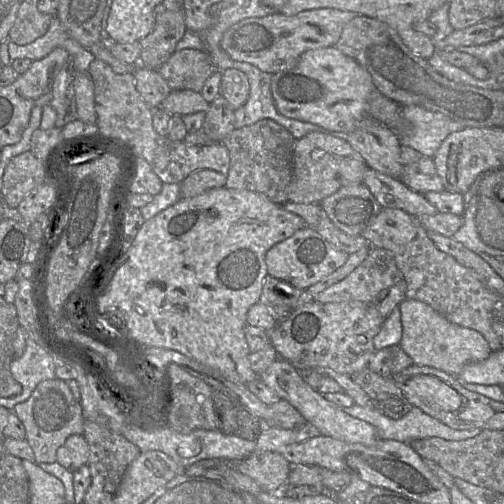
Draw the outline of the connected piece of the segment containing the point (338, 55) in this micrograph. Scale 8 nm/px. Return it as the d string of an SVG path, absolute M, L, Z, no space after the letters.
M335 46L304 52L295 66L271 75L270 90L278 112L288 118L350 133L366 115L370 94L376 90L371 75Z

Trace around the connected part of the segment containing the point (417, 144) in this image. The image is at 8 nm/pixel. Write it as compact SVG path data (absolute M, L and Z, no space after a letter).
M418 105L402 106L402 115L408 128L399 135L400 145L409 146L429 158L433 158L449 134L464 128L443 114Z

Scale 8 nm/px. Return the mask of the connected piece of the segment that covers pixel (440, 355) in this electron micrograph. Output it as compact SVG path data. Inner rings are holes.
M406 298L399 304L399 308L403 328L400 347L412 359L412 364L437 368L457 377L465 365L483 361L492 352L488 342L479 332L450 322L422 301Z

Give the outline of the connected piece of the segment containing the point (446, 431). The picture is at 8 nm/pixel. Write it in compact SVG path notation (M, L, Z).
M354 404L343 409L352 417L373 425L382 440L411 443L417 439L439 437L449 441L459 441L473 438L482 431L477 428L455 430L414 406L406 415L396 420L387 417L373 406Z

